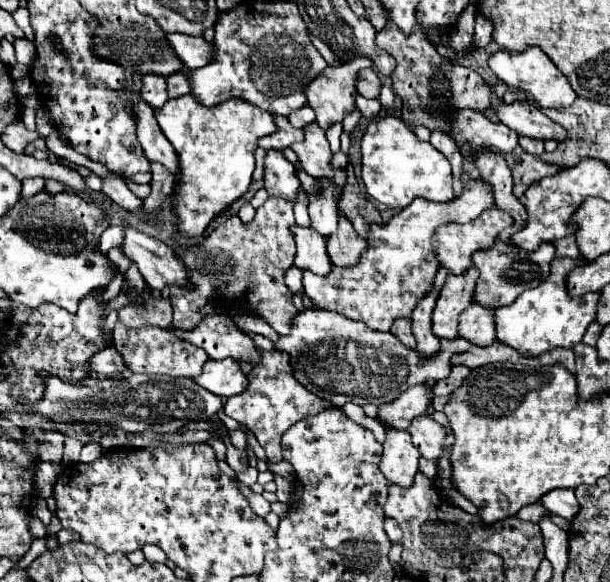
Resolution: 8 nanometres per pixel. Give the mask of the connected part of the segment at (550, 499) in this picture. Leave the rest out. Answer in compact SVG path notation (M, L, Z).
M559 488L559 490L547 492L541 498L541 504L549 512L553 512L553 514L557 514L561 518L573 518L577 514L577 510L579 510L579 502L577 502L571 488Z

